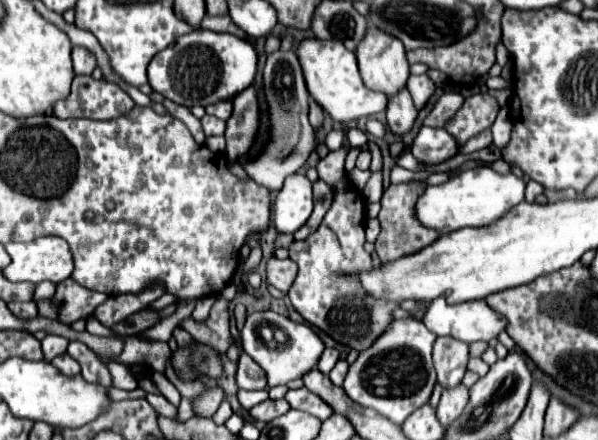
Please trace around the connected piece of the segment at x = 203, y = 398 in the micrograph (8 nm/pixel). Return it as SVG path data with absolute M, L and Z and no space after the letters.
M216 386L216 388L206 388L200 396L196 396L196 398L192 400L194 416L198 416L198 418L206 418L206 416L212 418L214 412L218 410L218 406L222 404L222 400L224 400L224 392L222 392L220 386Z

